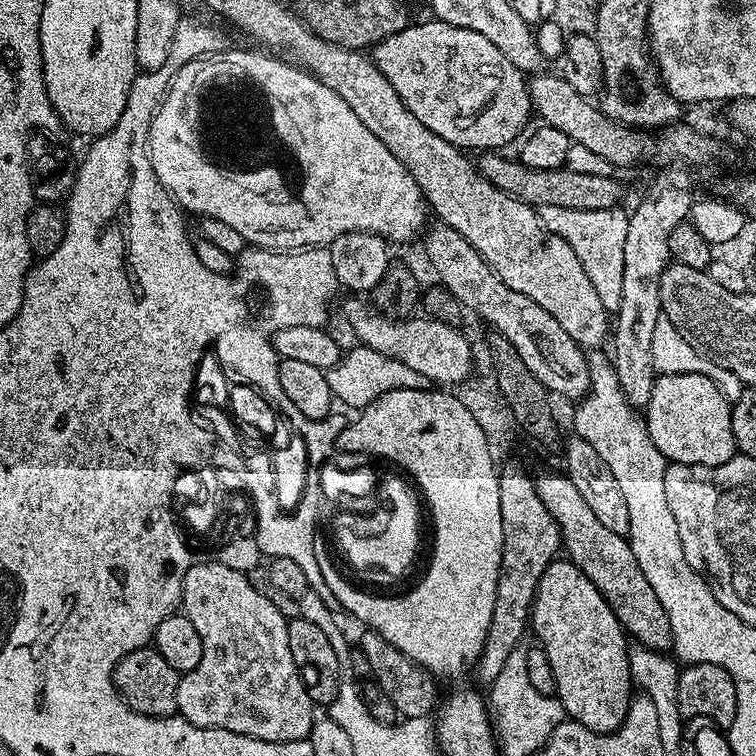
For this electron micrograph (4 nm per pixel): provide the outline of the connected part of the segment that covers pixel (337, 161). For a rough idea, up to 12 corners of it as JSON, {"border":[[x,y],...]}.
{"border":[[267,51],[186,62],[148,128],[249,245],[425,231],[410,170]]}

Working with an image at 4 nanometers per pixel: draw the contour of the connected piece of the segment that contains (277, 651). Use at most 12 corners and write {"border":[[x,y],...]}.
{"border":[[218,562],[184,575],[194,726],[285,744],[314,705],[288,620]]}

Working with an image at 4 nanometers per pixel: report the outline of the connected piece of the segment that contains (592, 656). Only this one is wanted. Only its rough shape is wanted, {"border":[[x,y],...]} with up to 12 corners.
{"border":[[571,560],[542,574],[530,628],[567,719],[620,728],[630,640]]}

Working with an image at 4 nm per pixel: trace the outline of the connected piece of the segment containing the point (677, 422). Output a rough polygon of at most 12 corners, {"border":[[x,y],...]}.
{"border":[[702,374],[657,375],[646,427],[665,461],[738,452],[732,404]]}

